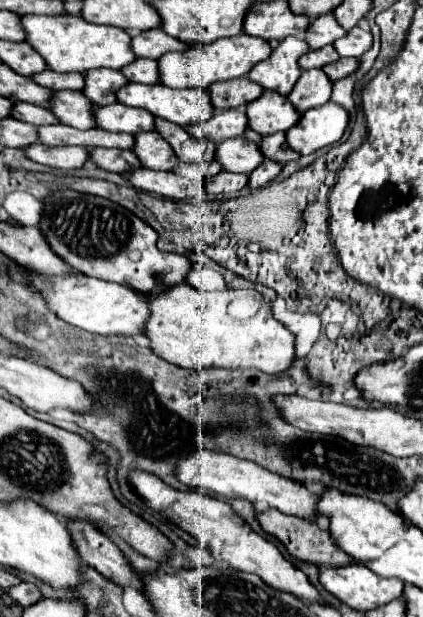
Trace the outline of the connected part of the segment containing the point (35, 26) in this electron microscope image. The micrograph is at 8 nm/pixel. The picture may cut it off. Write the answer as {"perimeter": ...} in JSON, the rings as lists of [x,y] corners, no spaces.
{"perimeter":[[[23,16],[21,24],[25,26],[27,32],[27,42],[45,58],[47,66],[55,72],[79,72],[85,74],[89,70],[95,68],[113,68],[113,70],[121,70],[123,66],[131,64],[137,56],[131,50],[131,36],[121,30],[121,28],[113,28],[113,26],[99,26],[99,24],[91,24],[87,20],[83,20],[81,16]]]}

